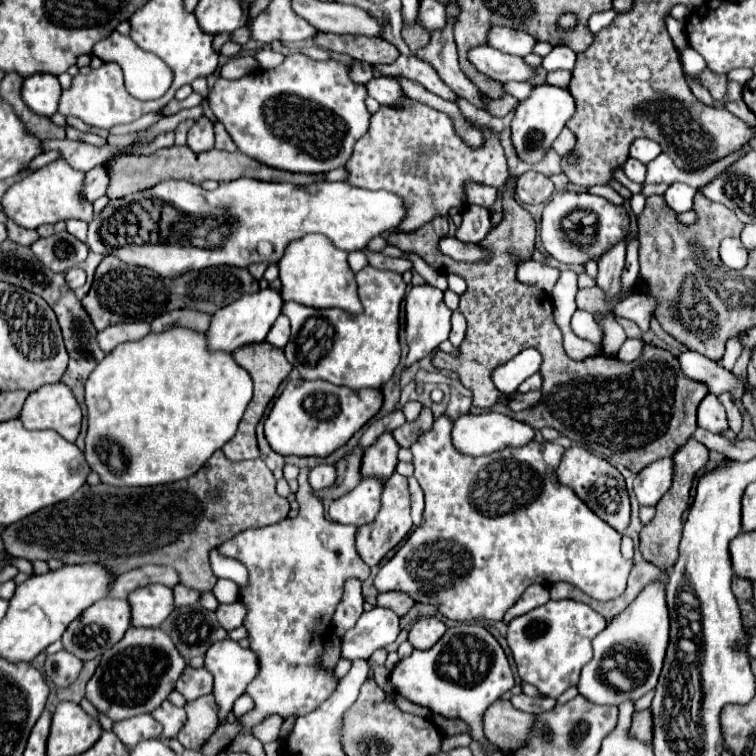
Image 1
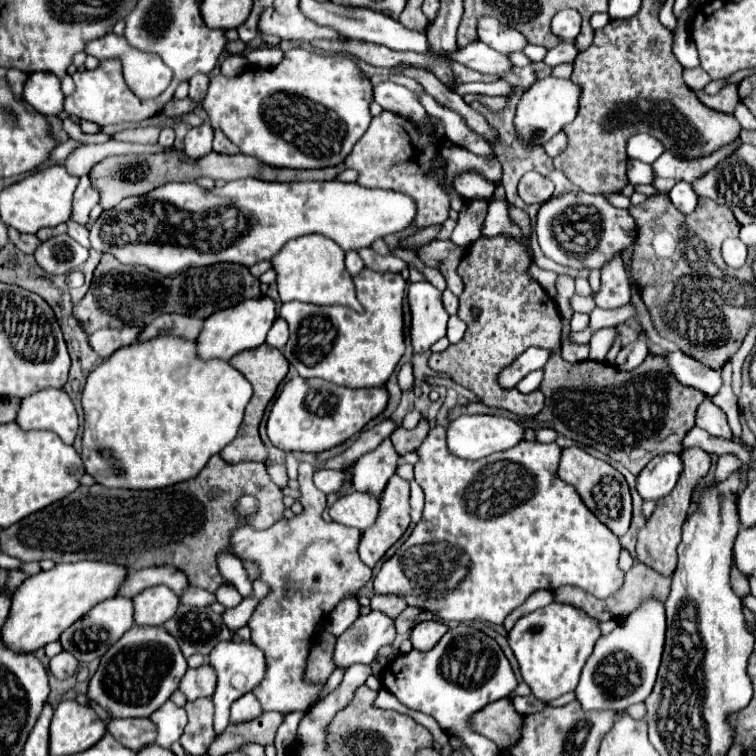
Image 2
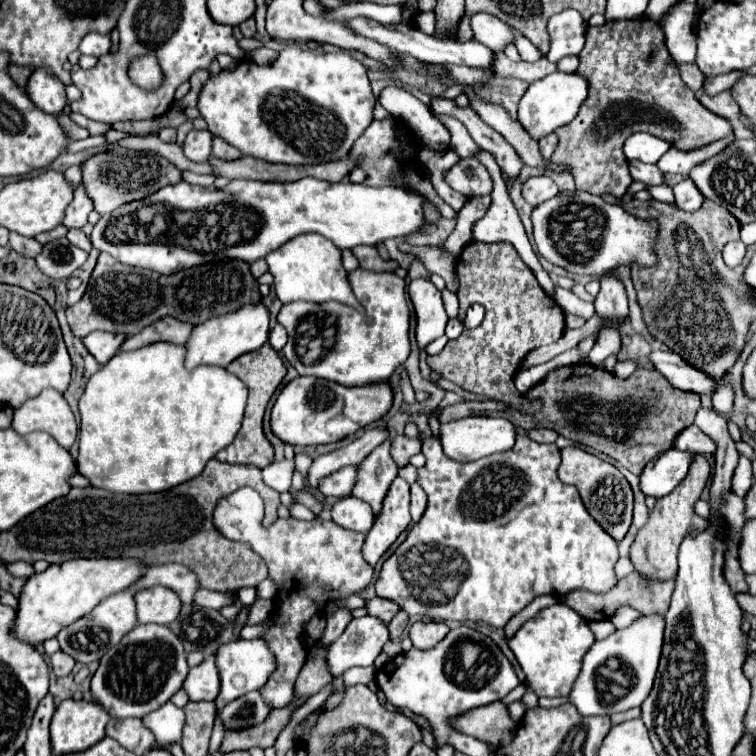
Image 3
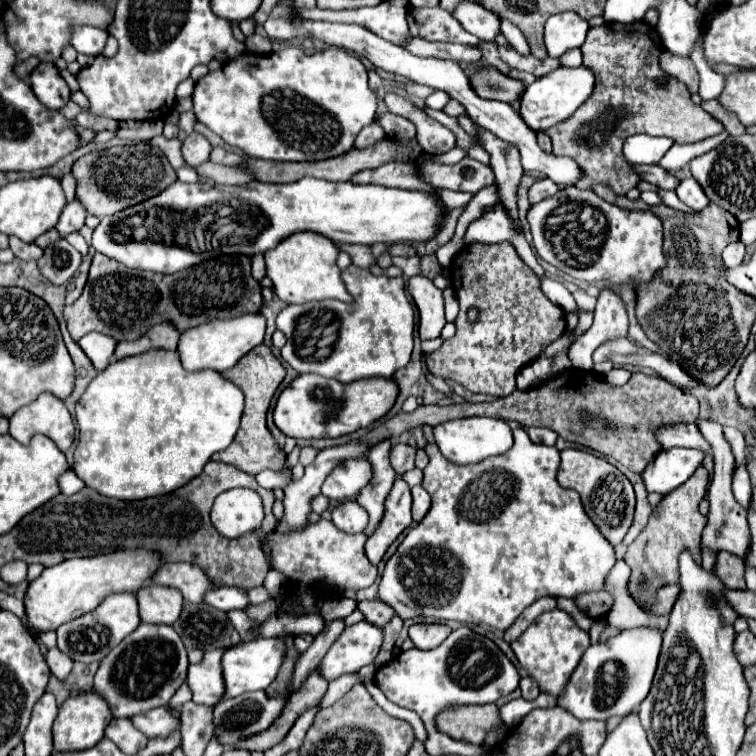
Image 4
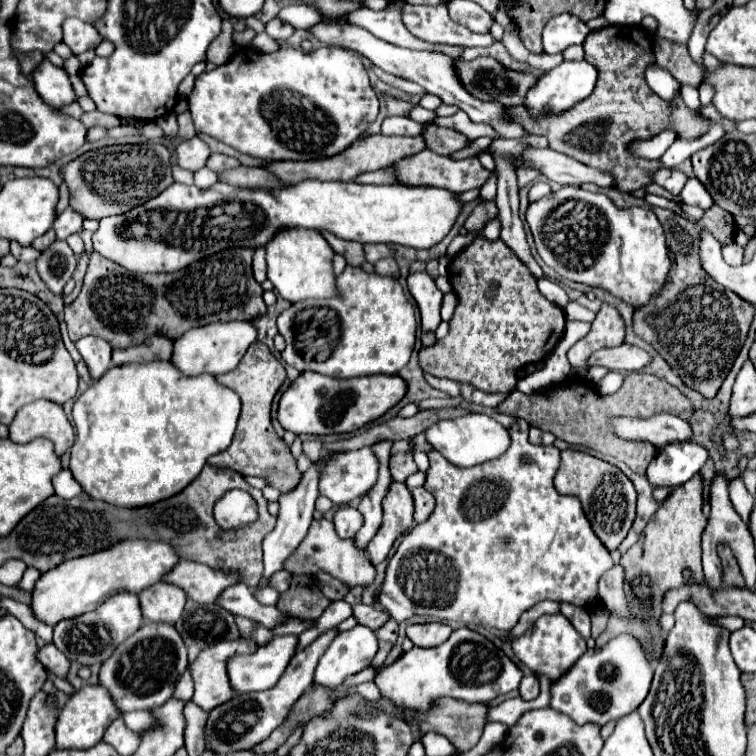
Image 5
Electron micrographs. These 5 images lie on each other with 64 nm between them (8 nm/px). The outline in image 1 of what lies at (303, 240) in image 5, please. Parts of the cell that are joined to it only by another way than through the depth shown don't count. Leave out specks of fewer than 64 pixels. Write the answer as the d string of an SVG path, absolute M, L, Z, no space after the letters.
M304 236L284 250L284 256L278 262L282 296L284 300L294 300L304 306L316 308L342 308L354 314L362 312L362 304L358 300L358 288L354 280L354 272L346 260L348 254L340 252L326 236Z

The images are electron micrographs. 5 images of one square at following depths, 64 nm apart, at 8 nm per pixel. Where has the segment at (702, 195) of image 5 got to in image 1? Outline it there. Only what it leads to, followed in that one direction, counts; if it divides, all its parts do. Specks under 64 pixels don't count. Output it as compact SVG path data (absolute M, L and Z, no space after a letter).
M674 182L674 184L666 190L664 198L666 198L668 206L680 214L680 212L688 212L688 210L692 210L694 194L696 194L696 190L694 190L694 188L690 188L688 184Z

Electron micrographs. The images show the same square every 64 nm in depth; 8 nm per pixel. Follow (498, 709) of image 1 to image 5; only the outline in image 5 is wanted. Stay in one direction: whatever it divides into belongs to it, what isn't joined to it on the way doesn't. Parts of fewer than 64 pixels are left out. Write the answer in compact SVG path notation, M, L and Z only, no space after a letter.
M436 700L432 708L424 712L410 710L416 716L420 734L438 732L444 734L458 750L458 754L468 752L476 746L482 736L486 724L486 706L484 704L468 704L462 700Z

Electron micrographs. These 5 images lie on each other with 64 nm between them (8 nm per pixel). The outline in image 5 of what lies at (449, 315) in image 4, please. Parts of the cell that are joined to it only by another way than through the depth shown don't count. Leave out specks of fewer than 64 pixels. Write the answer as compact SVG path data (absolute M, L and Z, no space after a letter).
M448 292L444 294L444 300L442 300L442 308L440 308L440 314L442 314L442 320L450 320L452 318L452 312L456 308L456 296L454 292Z

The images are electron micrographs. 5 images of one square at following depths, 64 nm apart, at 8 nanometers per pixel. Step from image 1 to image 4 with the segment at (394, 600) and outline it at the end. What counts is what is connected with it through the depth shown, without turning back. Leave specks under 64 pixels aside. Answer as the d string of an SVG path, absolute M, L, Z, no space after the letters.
M364 600L364 602L358 602L356 608L364 614L364 620L368 620L378 628L382 628L394 616L394 610L380 600Z

